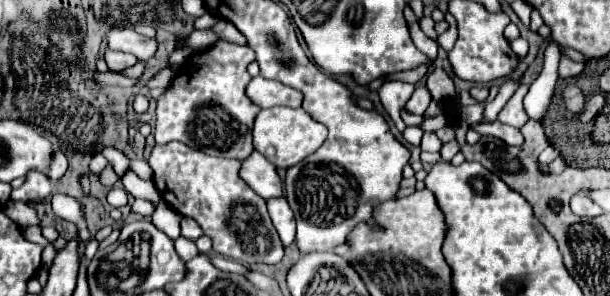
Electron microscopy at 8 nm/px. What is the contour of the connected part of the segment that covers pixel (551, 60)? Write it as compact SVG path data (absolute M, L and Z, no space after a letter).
M549 42L543 50L545 62L543 62L543 70L539 74L539 78L531 84L523 104L525 104L525 112L529 114L529 118L533 120L543 120L545 110L549 106L549 100L553 96L553 88L557 84L557 64L559 64L559 46L555 42Z

